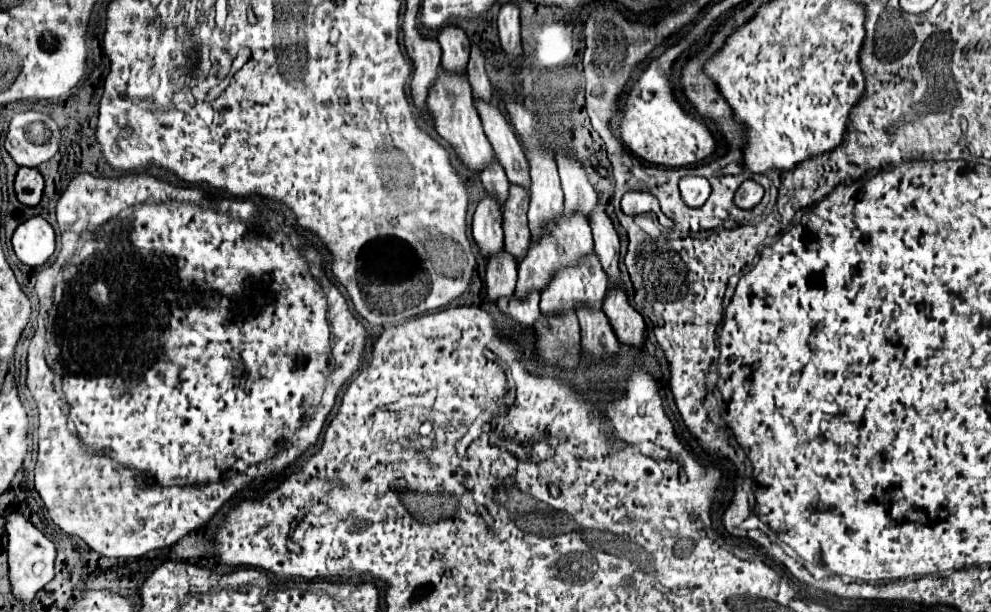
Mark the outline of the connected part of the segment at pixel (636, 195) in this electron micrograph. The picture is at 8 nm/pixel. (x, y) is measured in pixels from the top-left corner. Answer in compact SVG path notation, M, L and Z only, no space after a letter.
M629 192L621 200L625 214L645 214L645 192Z

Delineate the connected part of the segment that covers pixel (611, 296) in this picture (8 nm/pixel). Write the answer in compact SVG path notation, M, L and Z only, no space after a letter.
M613 286L607 292L603 312L609 318L613 332L621 344L643 350L645 342L645 322L643 316L627 302L627 294L621 286Z

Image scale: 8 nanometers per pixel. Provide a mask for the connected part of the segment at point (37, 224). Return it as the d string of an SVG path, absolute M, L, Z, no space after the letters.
M33 216L19 224L11 242L17 258L31 268L43 266L55 252L53 228L41 216Z

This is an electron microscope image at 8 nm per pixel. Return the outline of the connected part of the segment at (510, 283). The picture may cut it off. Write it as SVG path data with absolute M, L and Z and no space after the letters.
M499 252L487 262L487 296L491 302L497 302L503 296L513 296L517 282L517 264L509 252Z

